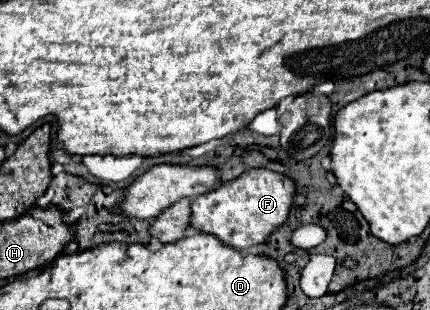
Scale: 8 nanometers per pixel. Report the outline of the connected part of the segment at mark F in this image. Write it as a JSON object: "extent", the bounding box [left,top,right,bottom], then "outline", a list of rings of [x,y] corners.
{"extent":[190,168,296,250],"outline":[[[266,168],[246,170],[238,178],[220,184],[204,196],[198,196],[192,202],[190,226],[200,232],[218,236],[224,244],[234,246],[236,250],[246,250],[254,244],[264,242],[266,236],[270,236],[278,226],[286,222],[294,194],[296,184],[290,176]]]}

